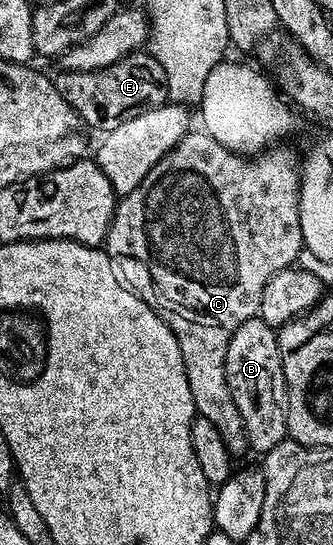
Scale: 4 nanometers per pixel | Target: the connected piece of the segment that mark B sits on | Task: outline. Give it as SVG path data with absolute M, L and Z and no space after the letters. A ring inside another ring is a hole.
M258 316L245 320L245 324L233 332L233 340L229 340L229 352L225 352L225 376L233 404L237 404L241 420L245 420L250 449L256 450L259 456L266 456L288 437L287 385L276 327L265 324Z

